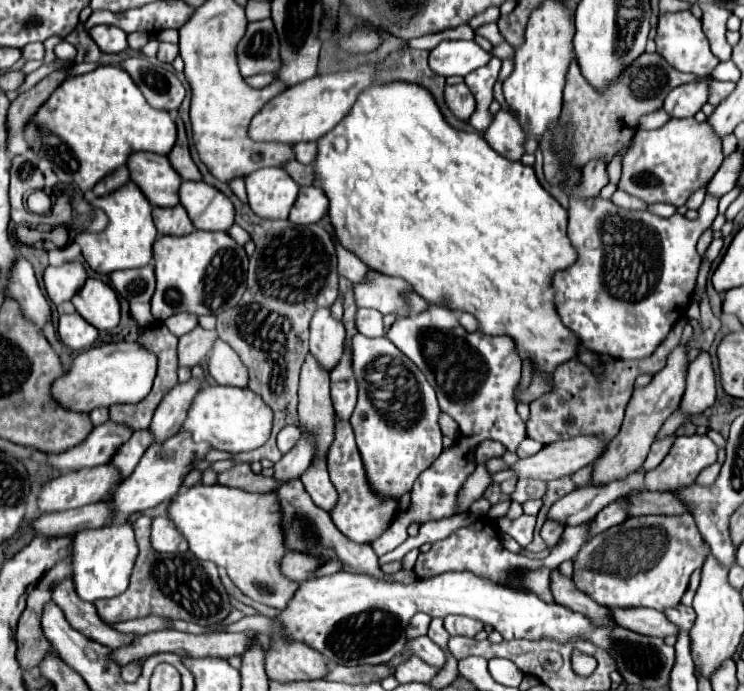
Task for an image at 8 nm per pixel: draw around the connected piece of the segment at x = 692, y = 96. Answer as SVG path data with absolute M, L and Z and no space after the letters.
M705 81L679 85L667 95L663 109L673 117L693 117L707 101L707 95L709 91Z

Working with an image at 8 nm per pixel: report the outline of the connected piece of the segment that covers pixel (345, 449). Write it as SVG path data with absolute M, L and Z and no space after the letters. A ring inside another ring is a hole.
M335 423L335 425L337 425L335 439L327 451L327 467L329 467L331 483L335 485L339 499L329 513L331 513L335 527L347 539L351 539L355 543L373 543L393 523L399 501L395 497L391 499L391 497L385 497L385 495L379 495L373 491L373 487L369 485L369 479L367 479L367 471L363 467L363 459L355 445L351 425L349 423Z

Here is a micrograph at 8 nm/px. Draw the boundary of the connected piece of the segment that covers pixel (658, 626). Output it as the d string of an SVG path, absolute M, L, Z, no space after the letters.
M607 607L615 623L621 627L627 627L641 635L655 635L655 637L667 637L677 635L677 627L657 609L647 607L631 607L631 609L619 609L619 607Z

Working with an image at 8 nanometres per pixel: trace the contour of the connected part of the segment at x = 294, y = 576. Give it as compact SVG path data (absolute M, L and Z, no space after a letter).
M287 553L283 555L283 559L279 561L279 571L283 577L287 577L289 581L305 581L309 577L309 573L317 567L319 563L311 563L311 559L307 559L307 555L295 555L295 553Z

